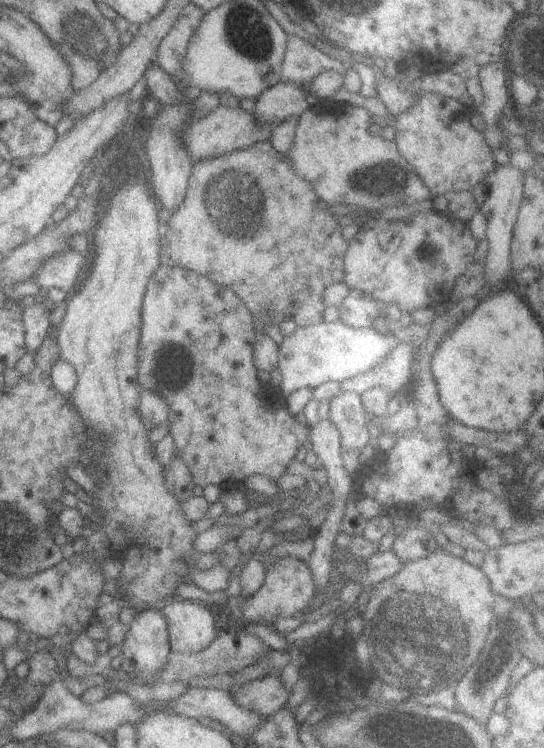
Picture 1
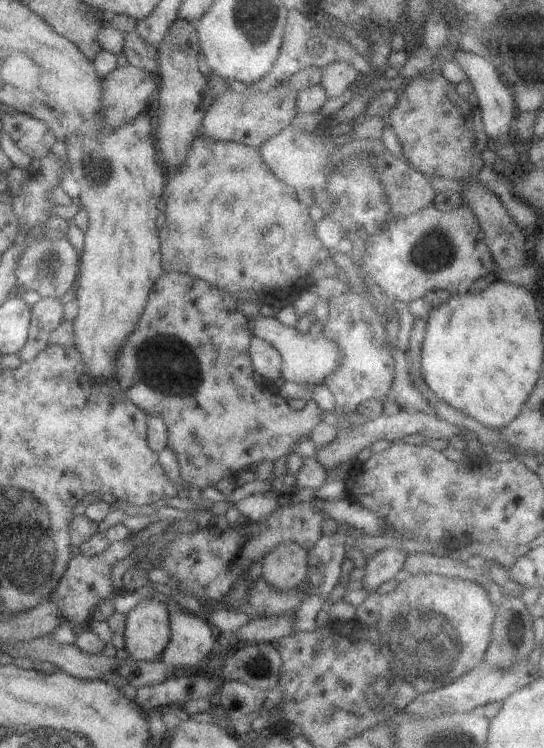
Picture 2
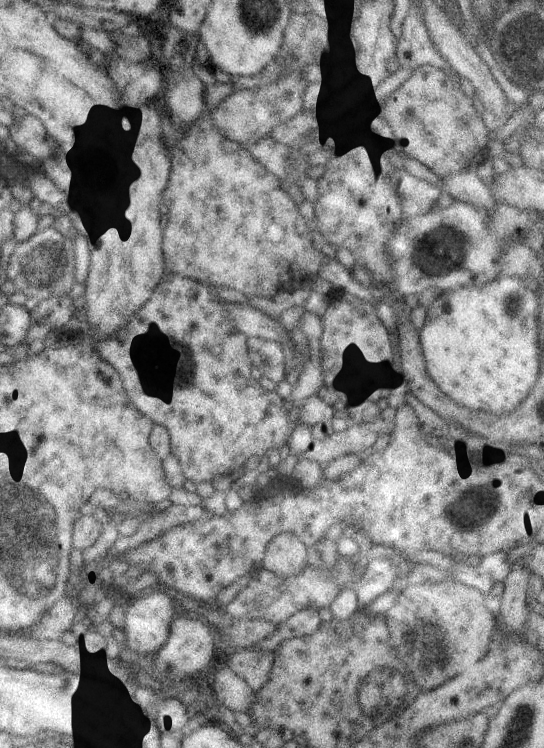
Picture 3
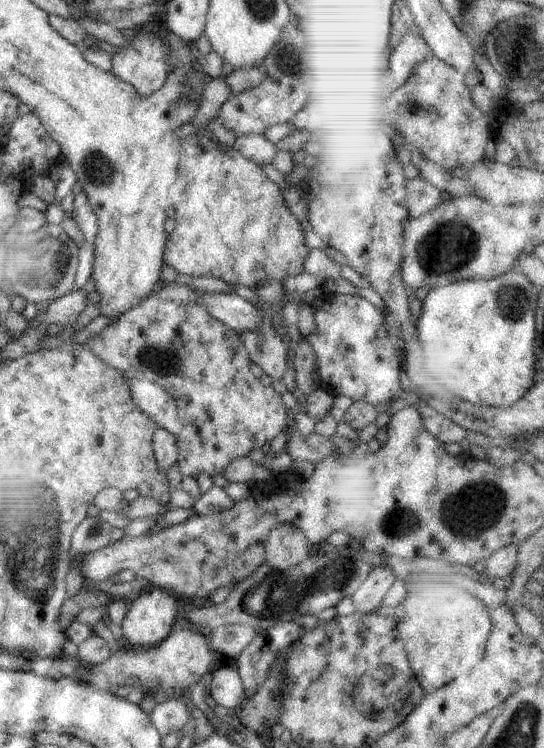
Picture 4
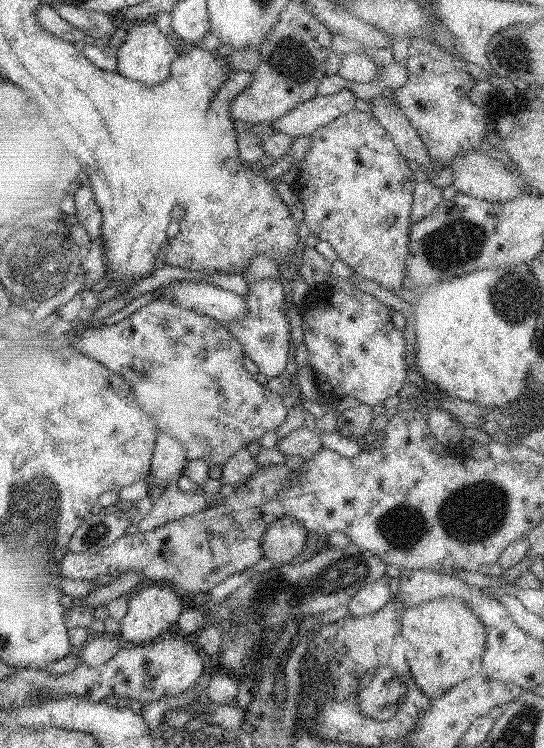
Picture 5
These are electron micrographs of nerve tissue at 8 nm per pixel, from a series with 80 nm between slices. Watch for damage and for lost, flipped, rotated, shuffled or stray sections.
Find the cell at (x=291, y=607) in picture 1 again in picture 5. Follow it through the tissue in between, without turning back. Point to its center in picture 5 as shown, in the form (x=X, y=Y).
(x=286, y=539)

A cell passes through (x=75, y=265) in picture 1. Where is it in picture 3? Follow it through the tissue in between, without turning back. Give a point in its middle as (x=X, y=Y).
(x=42, y=266)

